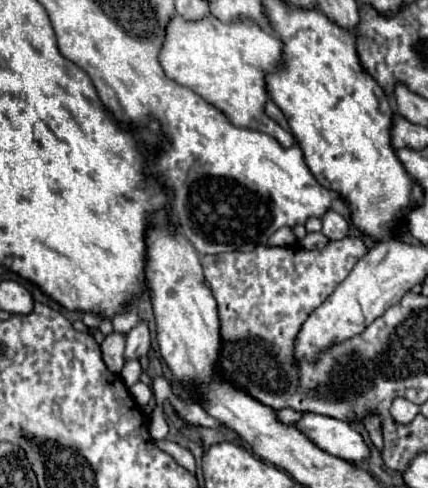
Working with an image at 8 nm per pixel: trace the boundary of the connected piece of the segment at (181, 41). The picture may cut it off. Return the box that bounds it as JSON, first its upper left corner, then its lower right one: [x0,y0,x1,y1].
[159,16,295,148]

